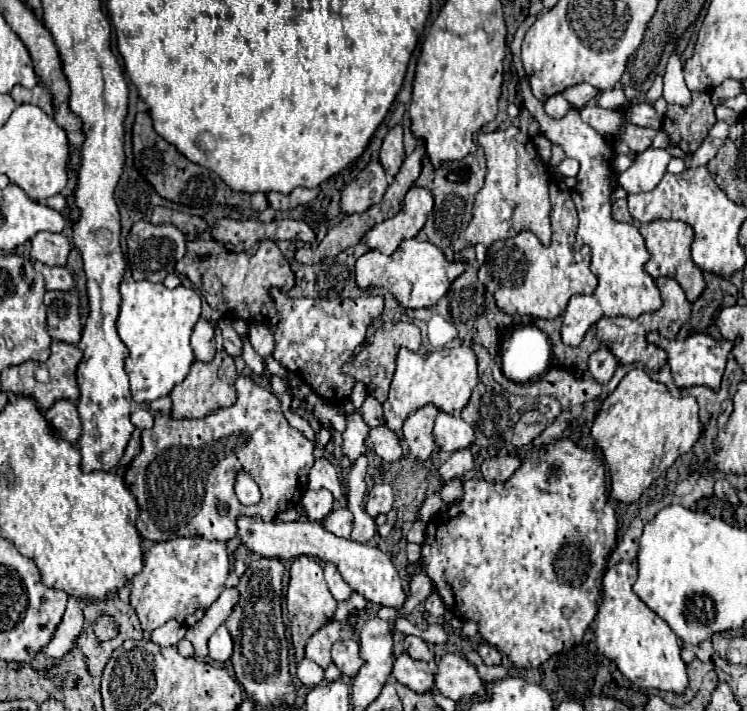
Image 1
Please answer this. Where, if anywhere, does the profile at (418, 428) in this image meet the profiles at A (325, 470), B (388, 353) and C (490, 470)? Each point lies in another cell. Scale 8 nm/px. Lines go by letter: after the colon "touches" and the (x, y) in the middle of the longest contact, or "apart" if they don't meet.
A: apart
B: apart
C: apart

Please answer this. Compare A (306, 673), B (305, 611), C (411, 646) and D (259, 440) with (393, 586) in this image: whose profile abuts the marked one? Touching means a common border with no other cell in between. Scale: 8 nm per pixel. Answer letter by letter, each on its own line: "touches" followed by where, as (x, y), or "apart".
A: apart
B: touches (309, 556)
C: apart
D: touches (251, 517)

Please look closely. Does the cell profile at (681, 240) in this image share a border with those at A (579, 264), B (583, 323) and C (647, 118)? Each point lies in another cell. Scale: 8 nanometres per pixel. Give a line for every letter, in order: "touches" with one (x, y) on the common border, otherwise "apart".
A: apart
B: touches (641, 236)
C: apart

